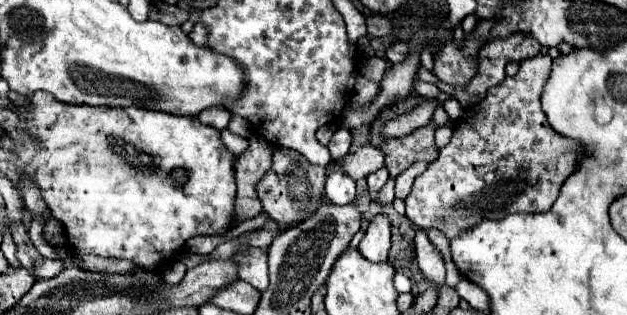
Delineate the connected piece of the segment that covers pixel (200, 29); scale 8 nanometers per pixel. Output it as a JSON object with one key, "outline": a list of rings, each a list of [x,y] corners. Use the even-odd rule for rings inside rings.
{"outline":[[[197,22],[195,26],[193,26],[193,32],[189,34],[189,38],[191,38],[191,42],[193,44],[205,44],[207,42],[207,28],[201,24],[201,22]]]}

